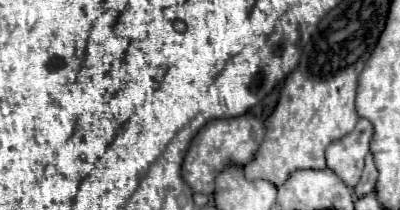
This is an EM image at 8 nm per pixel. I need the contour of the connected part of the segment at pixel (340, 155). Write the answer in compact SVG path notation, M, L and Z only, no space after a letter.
M358 120L356 128L346 134L344 138L332 142L326 148L326 162L328 168L340 174L348 186L356 186L360 174L364 170L364 158L370 152L368 144L372 138L372 124L368 120Z

